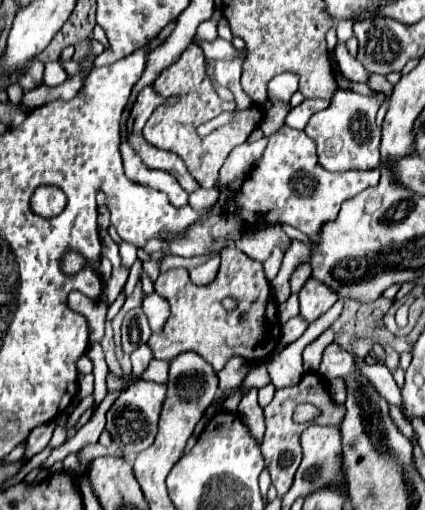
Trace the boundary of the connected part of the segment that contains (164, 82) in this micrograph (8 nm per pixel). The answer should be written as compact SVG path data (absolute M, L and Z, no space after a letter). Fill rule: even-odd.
M190 44L184 54L180 56L180 60L176 64L172 64L170 68L166 68L158 80L154 82L154 90L158 96L174 96L178 94L180 100L174 106L168 104L160 104L152 116L148 118L146 126L144 126L144 138L162 150L170 150L180 154L180 158L184 160L188 172L200 182L202 188L212 188L216 184L218 178L218 170L222 168L224 160L228 158L228 154L240 146L242 142L246 142L246 138L250 136L252 130L256 130L264 118L262 108L258 108L256 104L252 104L246 110L236 110L236 102L224 102L216 90L210 84L210 78L204 70L204 52L200 46ZM222 110L236 110L236 118L226 124L216 128L214 132L210 132L206 138L198 138L196 128L208 120L212 120L214 116L218 116Z

